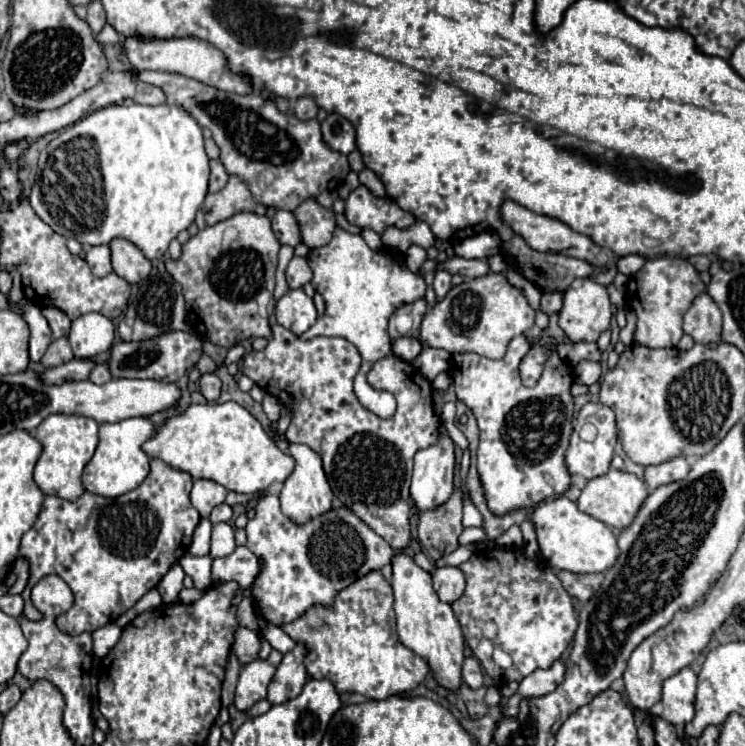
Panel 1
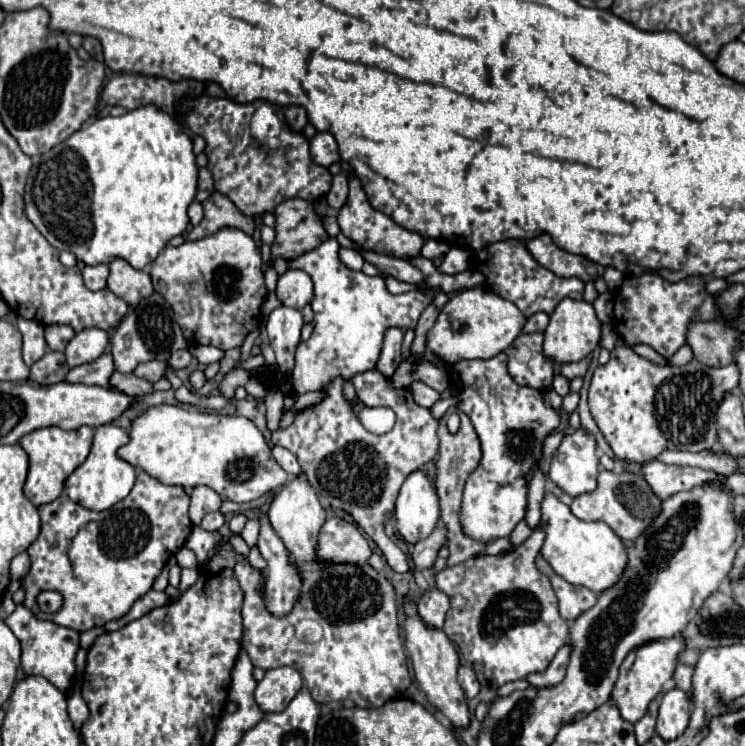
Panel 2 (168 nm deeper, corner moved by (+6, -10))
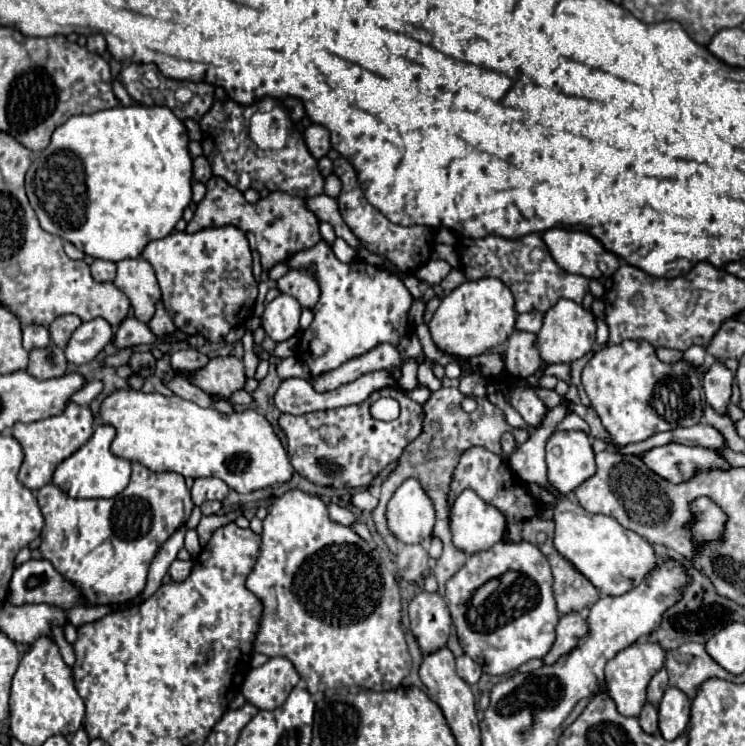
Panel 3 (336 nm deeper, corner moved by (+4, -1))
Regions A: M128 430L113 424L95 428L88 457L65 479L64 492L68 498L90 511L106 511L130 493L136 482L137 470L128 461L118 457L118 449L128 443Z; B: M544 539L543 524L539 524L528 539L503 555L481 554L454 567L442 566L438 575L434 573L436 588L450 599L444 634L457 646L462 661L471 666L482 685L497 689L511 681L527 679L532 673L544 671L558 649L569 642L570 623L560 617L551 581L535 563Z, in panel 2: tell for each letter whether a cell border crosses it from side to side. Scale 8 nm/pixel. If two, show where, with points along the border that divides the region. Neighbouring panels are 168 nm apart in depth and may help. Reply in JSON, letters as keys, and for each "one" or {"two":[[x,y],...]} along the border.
{"A":"one","B":"one"}

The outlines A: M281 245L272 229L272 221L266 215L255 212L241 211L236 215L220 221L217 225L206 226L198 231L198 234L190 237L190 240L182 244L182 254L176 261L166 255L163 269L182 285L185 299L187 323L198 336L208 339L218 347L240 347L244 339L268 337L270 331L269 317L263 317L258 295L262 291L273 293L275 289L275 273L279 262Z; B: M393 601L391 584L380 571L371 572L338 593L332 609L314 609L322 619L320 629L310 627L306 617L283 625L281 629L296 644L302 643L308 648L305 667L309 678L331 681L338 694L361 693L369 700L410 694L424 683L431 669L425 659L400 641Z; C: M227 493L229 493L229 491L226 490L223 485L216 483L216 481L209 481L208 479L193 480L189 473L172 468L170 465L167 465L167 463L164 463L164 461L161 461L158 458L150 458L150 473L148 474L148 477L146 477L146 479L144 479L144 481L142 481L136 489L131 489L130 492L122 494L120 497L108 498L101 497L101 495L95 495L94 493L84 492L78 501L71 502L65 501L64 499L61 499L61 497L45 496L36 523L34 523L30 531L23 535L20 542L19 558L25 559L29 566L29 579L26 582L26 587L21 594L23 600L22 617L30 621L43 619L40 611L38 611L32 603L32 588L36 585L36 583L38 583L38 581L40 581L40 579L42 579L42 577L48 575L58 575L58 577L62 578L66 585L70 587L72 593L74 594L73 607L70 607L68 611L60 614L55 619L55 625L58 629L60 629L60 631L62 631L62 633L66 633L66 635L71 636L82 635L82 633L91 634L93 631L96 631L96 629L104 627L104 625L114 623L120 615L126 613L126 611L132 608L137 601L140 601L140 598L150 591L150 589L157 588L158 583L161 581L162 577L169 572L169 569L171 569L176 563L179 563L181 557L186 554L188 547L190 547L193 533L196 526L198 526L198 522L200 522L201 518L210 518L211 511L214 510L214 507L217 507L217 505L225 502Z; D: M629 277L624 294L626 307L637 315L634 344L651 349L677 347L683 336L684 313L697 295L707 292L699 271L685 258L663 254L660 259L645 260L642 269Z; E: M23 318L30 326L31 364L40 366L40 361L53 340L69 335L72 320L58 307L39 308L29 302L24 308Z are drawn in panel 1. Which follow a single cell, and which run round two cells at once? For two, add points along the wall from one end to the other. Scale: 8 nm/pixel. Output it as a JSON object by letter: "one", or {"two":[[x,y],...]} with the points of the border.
{"A":"one","B":"one","C":{"two":[[193,480],[188,497],[193,508],[201,517]]},"D":"one","E":{"two":[[41,308],[40,312],[47,322],[53,339]]}}

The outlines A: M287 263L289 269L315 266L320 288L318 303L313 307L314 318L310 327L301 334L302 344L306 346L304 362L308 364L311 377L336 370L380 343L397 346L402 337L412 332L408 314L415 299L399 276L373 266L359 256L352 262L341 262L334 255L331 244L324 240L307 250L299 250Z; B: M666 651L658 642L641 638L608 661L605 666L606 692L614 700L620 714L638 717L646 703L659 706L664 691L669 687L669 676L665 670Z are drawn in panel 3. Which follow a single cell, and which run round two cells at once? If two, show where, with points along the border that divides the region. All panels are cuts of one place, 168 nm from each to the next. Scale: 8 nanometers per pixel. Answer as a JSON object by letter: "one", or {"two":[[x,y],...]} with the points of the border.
{"A":"one","B":{"two":[[664,668],[662,667],[647,683],[647,702]]}}

